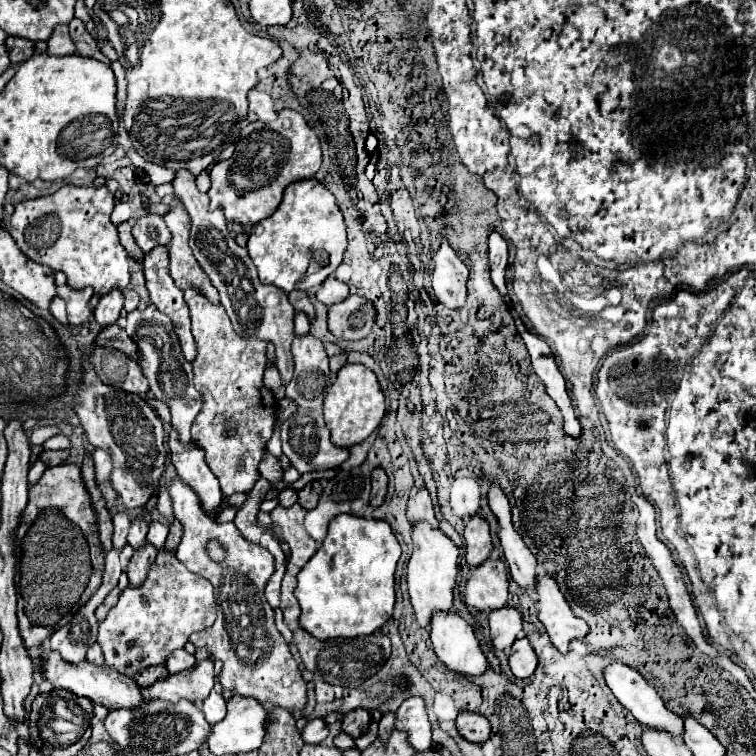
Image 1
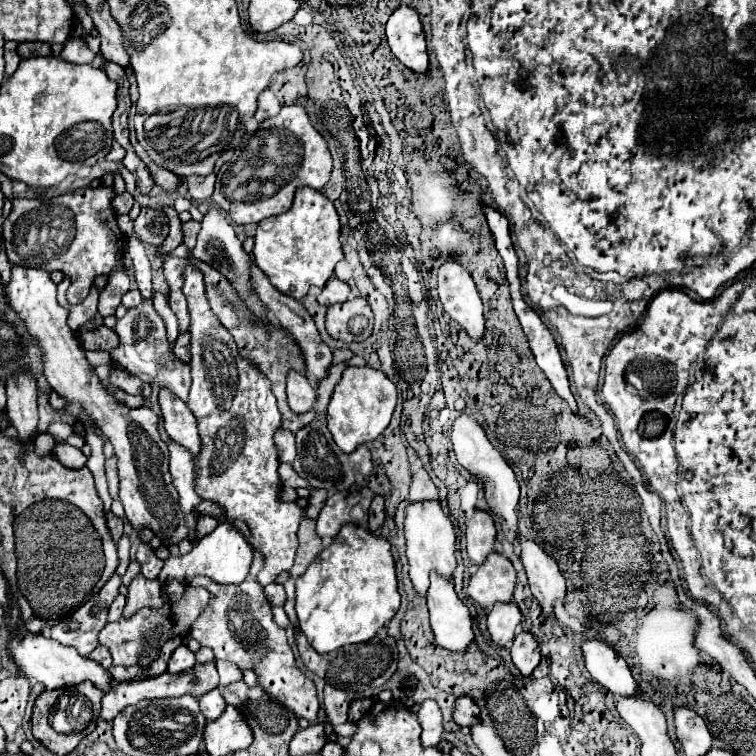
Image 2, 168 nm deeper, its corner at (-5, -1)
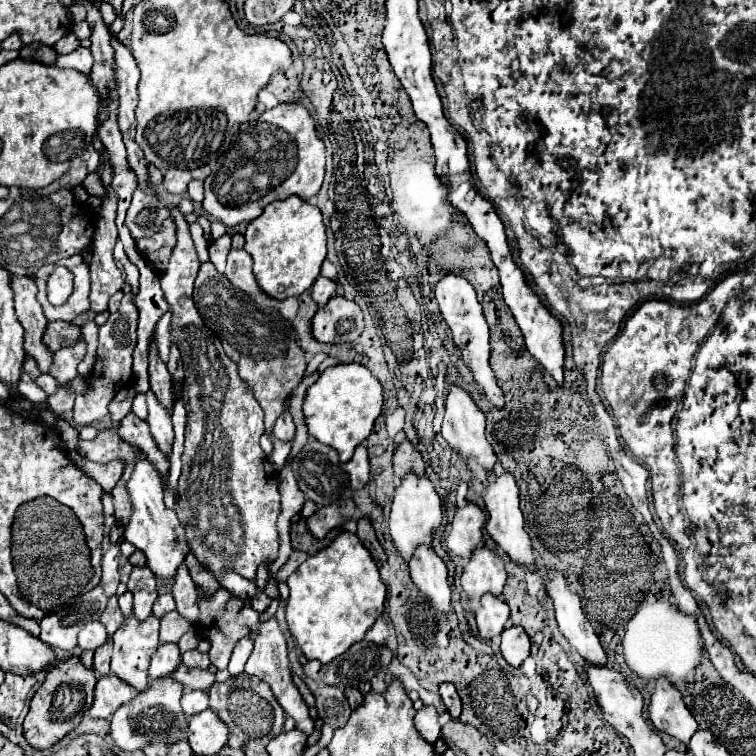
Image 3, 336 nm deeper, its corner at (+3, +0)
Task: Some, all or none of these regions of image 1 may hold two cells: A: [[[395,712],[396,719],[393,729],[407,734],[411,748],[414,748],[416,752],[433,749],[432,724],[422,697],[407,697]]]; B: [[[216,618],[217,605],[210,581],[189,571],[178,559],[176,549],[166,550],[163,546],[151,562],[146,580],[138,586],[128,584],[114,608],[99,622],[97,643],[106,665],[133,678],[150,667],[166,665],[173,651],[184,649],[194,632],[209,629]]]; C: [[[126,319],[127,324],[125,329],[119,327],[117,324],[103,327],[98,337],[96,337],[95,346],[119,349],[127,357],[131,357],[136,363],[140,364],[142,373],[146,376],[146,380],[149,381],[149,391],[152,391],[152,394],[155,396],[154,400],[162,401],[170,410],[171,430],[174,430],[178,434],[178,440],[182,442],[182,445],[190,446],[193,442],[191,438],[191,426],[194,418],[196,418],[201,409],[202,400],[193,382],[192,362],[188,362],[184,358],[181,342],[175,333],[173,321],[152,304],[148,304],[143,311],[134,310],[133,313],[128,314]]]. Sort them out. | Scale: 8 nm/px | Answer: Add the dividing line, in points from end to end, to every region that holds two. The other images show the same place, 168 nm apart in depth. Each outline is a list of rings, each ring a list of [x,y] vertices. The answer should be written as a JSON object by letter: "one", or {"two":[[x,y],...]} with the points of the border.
{"A":"one","B":"one","C":{"two":[[125,329],[125,332],[141,353],[139,363]]}}

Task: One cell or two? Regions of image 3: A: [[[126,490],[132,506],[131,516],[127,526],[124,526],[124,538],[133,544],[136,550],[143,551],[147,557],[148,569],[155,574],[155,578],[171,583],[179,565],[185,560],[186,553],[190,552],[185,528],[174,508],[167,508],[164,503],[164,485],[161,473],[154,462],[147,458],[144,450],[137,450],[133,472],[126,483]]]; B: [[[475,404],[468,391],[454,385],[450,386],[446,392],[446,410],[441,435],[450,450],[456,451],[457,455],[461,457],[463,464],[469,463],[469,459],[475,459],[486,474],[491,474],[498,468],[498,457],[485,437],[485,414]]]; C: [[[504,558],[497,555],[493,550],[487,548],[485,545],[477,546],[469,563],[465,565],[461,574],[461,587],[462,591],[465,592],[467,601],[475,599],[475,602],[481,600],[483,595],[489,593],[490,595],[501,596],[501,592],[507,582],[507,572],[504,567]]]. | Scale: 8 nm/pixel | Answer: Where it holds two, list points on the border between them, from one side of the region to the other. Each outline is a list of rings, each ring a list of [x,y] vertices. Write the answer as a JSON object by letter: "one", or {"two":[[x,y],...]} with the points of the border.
{"A":"one","B":"one","C":"one"}

